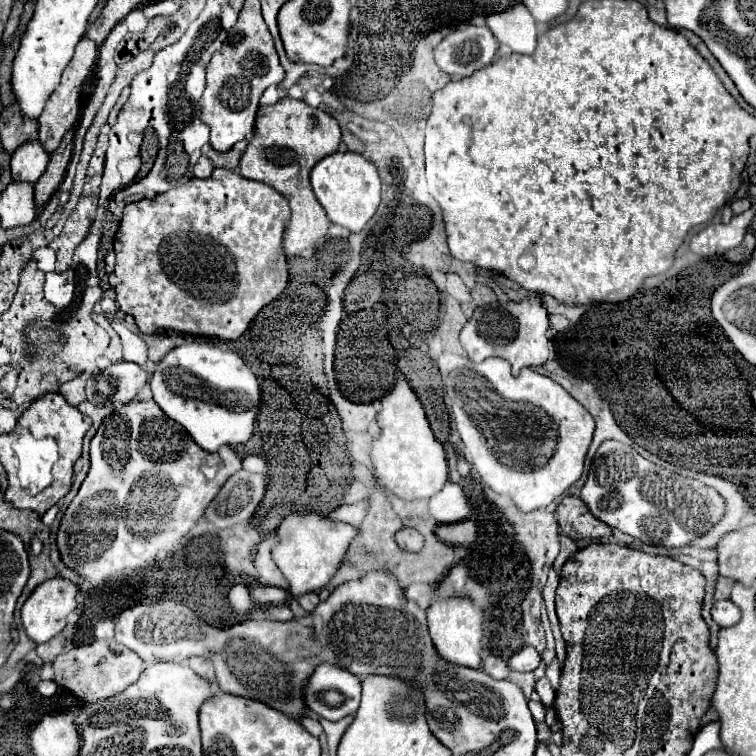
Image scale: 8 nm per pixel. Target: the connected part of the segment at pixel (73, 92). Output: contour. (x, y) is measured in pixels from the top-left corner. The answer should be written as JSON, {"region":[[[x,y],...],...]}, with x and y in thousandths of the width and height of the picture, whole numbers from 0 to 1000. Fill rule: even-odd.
{"region":[[[108,50],[106,58],[101,61],[98,77],[93,79],[90,90],[87,90],[85,98],[82,98],[82,106],[79,106],[74,122],[66,127],[66,132],[63,132],[63,138],[61,138],[58,148],[56,148],[56,153],[53,153],[53,159],[50,159],[50,188],[56,190],[56,196],[58,196],[63,204],[69,204],[69,201],[79,193],[85,177],[98,167],[98,161],[101,161],[101,156],[103,156],[106,116],[108,116],[108,108],[111,108],[111,103],[116,101],[119,90],[122,90],[124,82],[127,82],[127,71],[130,71],[127,58],[122,58],[122,53],[116,53],[116,50]]]}

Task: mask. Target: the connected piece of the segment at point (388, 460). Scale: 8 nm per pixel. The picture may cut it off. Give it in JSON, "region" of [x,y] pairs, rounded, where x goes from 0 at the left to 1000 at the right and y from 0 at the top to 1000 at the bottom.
{"region":[[[526,503],[521,516],[505,526],[505,542],[497,550],[505,566],[503,579],[492,587],[492,611],[497,616],[497,640],[513,646],[534,661],[569,659],[593,635],[590,595],[574,577],[561,537],[537,503]]]}

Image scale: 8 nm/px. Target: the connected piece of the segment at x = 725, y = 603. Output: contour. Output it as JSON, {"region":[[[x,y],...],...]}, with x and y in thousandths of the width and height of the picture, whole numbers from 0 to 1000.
{"region":[[[950,794],[950,796],[944,796],[944,802],[942,802],[942,820],[952,831],[966,831],[966,828],[976,825],[979,817],[981,817],[981,810],[968,794]]]}

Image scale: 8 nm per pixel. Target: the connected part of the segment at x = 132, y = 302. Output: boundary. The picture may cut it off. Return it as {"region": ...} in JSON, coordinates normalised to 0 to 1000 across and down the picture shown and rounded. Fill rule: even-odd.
{"region":[[[286,222],[278,235],[251,235],[235,249],[228,249],[222,254],[206,257],[204,262],[193,262],[185,267],[175,267],[164,275],[164,286],[159,291],[159,302],[151,315],[151,333],[153,333],[153,368],[159,376],[153,378],[153,399],[161,413],[177,418],[183,434],[188,442],[206,442],[209,437],[233,437],[243,442],[257,442],[257,444],[283,444],[294,450],[315,450],[325,437],[333,421],[357,399],[362,399],[381,376],[381,349],[378,349],[378,336],[373,331],[373,315],[376,304],[384,294],[384,272],[381,265],[365,254],[360,246],[349,241],[336,241],[323,235],[320,230],[310,225],[296,225]]]}

